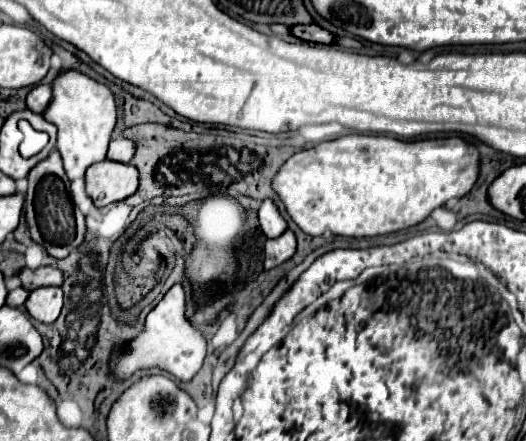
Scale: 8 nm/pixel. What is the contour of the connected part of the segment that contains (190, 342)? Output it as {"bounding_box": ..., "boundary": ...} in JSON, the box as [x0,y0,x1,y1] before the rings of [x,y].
{"bounding_box":[109,284,207,382],"boundary":[[[175,284],[163,296],[163,300],[149,312],[149,318],[145,320],[145,328],[141,330],[141,334],[137,334],[127,344],[113,346],[109,358],[109,372],[115,376],[117,382],[123,382],[131,378],[137,370],[159,368],[175,376],[179,382],[189,382],[203,366],[205,354],[207,354],[207,338],[187,320],[183,284]]]}

